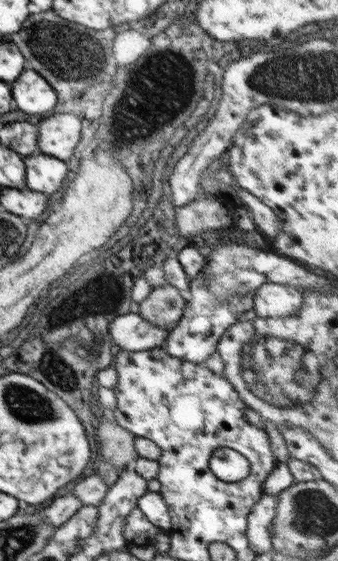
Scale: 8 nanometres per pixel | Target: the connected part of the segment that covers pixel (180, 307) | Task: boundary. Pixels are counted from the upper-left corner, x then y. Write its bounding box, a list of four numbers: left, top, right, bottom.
[139,284,186,330]

